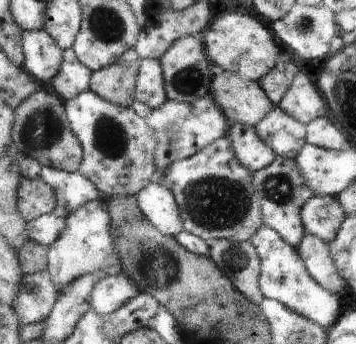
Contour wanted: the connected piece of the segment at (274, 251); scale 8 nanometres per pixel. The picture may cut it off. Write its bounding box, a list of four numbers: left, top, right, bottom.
[252,225,340,328]

